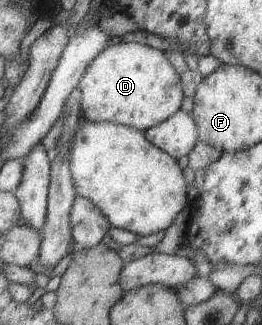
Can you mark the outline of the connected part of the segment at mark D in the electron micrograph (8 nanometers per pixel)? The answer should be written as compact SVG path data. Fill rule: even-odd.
M119 41L103 48L90 61L77 84L81 92L82 119L145 131L172 116L181 108L184 96L179 74L166 58L163 51L140 43Z

